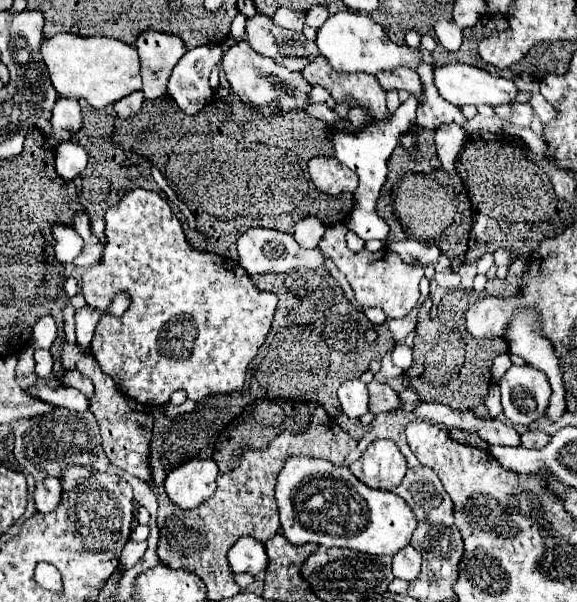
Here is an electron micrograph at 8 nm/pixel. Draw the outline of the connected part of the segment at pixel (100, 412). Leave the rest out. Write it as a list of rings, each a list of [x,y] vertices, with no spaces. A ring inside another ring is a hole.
[[[66,343],[62,349],[62,363],[66,369],[78,369],[84,377],[88,377],[94,383],[96,395],[90,401],[90,411],[96,415],[98,425],[100,425],[100,433],[102,433],[102,447],[108,455],[108,459],[116,465],[122,467],[124,471],[128,471],[134,477],[140,477],[144,481],[150,479],[150,471],[148,471],[148,443],[150,443],[150,427],[152,427],[152,415],[144,413],[144,411],[134,411],[128,407],[126,397],[122,395],[122,391],[118,389],[118,385],[100,371],[98,361],[94,361],[94,357],[84,355],[76,345]]]

